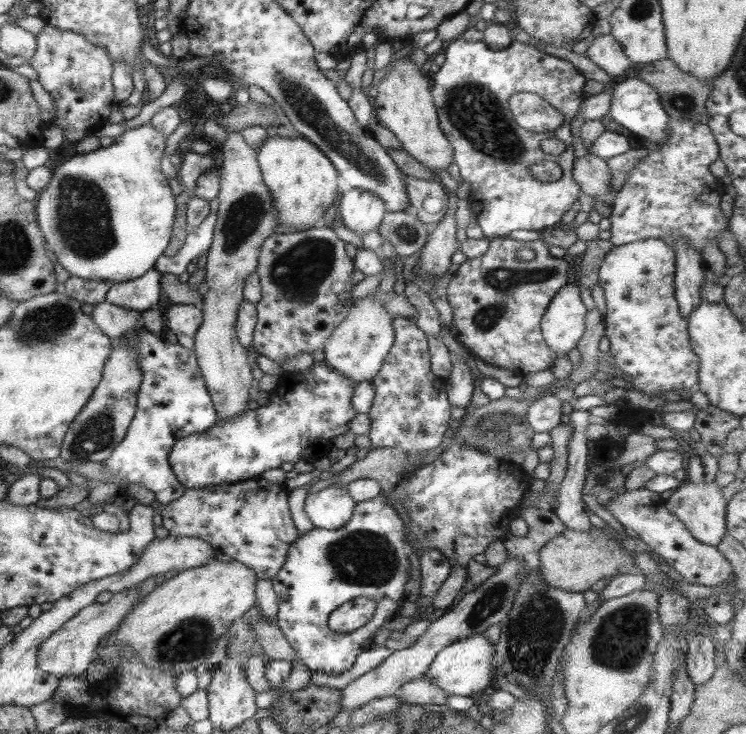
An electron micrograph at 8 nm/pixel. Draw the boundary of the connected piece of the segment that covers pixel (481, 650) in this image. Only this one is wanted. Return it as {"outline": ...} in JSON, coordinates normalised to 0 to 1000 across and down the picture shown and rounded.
{"outline":[[[646,862],[607,873],[584,891],[567,922],[599,947],[630,950],[664,929],[664,918],[658,913],[658,892],[662,891],[662,880],[664,877],[657,876]]]}

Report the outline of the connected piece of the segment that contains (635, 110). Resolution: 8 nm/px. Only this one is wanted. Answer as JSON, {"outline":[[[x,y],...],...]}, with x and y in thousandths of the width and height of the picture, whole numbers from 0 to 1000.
{"outline":[[[842,104],[840,108],[828,113],[822,120],[819,131],[819,142],[815,157],[822,166],[835,172],[838,177],[843,177],[855,187],[867,188],[873,193],[889,192],[897,184],[897,158],[886,144],[881,125],[874,123],[870,114],[859,112],[857,106]]]}

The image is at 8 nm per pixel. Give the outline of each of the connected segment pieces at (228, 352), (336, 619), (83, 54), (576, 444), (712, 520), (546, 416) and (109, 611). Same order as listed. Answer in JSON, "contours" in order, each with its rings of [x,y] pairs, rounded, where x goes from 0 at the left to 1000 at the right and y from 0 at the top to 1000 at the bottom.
{"contours":[[[[304,180],[292,208],[296,213],[292,223],[294,283],[290,287],[291,301],[286,308],[284,332],[273,362],[273,384],[280,394],[271,401],[271,441],[259,455],[260,469],[256,474],[291,563],[290,575],[315,568],[331,559],[334,527],[342,519],[331,496],[328,473],[320,469],[314,444],[323,409],[327,409],[324,392],[328,379],[342,371],[350,332],[367,319],[366,312],[373,305],[370,287],[365,283],[365,267],[353,249],[343,219],[343,206],[326,192],[322,180]]],[[[465,819],[441,835],[438,854],[449,861],[479,860],[495,847],[504,824],[492,819]]],[[[60,33],[47,53],[50,65],[38,87],[50,99],[52,114],[71,135],[66,169],[83,174],[84,189],[106,193],[143,166],[149,144],[154,142],[147,109],[150,84],[139,65],[125,63],[106,44]]],[[[767,557],[760,574],[765,576],[768,582],[768,591],[765,591],[765,599],[760,602],[760,625],[759,625],[759,642],[755,655],[749,658],[749,674],[747,674],[747,689],[741,695],[747,702],[747,706],[756,714],[756,719],[765,719],[765,722],[790,722],[795,715],[795,708],[790,706],[788,692],[779,685],[780,668],[784,657],[784,638],[787,638],[787,629],[790,619],[787,614],[787,569],[790,560],[780,560]]],[[[958,655],[948,658],[921,658],[913,663],[908,663],[905,669],[890,684],[890,691],[894,696],[906,703],[924,728],[940,741],[948,744],[961,744],[966,737],[972,722],[972,689],[973,681],[969,672],[964,669],[965,662]]],[[[739,535],[714,544],[706,554],[706,575],[714,589],[736,589],[756,572],[749,557],[752,556],[752,545]]],[[[178,796],[162,807],[150,808],[138,823],[127,820],[110,828],[84,854],[74,857],[71,864],[55,873],[48,887],[50,911],[86,928],[90,921],[111,921],[118,906],[127,898],[130,877],[137,869],[157,858],[172,831],[177,828],[188,809],[188,796]]]]}

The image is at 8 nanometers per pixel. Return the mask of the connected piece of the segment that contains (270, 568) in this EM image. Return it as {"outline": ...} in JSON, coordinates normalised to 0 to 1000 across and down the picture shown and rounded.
{"outline":[[[345,647],[310,659],[284,661],[283,666],[277,662],[248,666],[237,681],[214,689],[212,696],[216,702],[216,717],[227,729],[267,733],[283,743],[288,751],[334,772],[342,787],[363,792],[382,766],[390,738],[399,730],[385,688],[386,672],[387,668],[379,659],[358,657],[350,647]]]}

